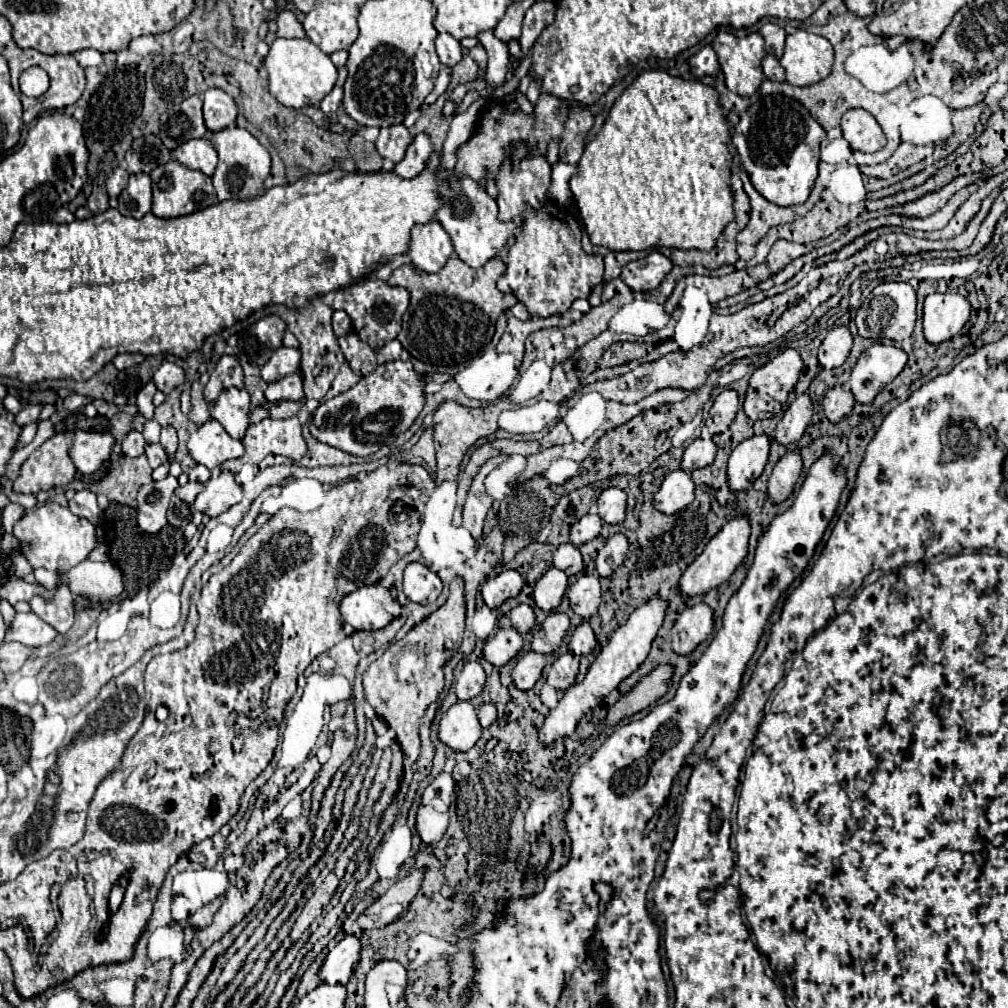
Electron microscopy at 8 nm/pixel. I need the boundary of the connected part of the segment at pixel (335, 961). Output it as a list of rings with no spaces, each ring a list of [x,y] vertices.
[[[346,936],[342,942],[338,942],[326,956],[322,968],[320,968],[320,980],[322,982],[348,982],[354,966],[360,960],[360,938],[358,936]]]

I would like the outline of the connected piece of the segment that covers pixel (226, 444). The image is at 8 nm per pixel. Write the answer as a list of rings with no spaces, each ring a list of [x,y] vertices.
[[[208,420],[190,436],[188,452],[194,462],[212,470],[226,460],[240,458],[244,446],[240,440],[234,440],[218,420]]]

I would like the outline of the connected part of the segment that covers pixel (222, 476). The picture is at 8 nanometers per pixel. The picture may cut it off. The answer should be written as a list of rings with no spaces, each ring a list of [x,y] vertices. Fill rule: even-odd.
[[[220,472],[212,476],[206,484],[204,490],[196,496],[194,508],[210,518],[220,516],[226,512],[230,506],[238,504],[242,500],[242,488],[236,484],[232,472]]]

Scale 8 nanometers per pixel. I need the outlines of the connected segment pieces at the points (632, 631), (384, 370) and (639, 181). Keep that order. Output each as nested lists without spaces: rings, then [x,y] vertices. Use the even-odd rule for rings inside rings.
[[[652,598],[652,602],[646,602],[644,606],[640,606],[640,610],[634,610],[630,614],[628,622],[614,632],[608,646],[604,646],[602,652],[596,656],[586,678],[580,684],[574,684],[574,688],[568,688],[564,692],[564,696],[560,698],[558,706],[548,712],[544,724],[540,728],[540,736],[538,736],[542,746],[550,746],[556,740],[572,736],[576,730],[576,724],[586,714],[590,714],[602,702],[602,698],[606,698],[624,678],[628,678],[644,662],[644,658],[650,652],[650,644],[652,644],[658,628],[664,622],[664,614],[666,614],[666,602],[660,598]]]
[[[394,360],[394,362],[388,362],[388,364],[380,364],[380,366],[376,366],[376,370],[368,378],[362,378],[348,392],[338,394],[332,400],[326,400],[324,404],[320,404],[314,410],[312,422],[308,426],[310,434],[318,442],[330,444],[330,446],[334,446],[342,452],[348,452],[348,454],[354,454],[354,456],[370,456],[378,448],[382,448],[386,444],[392,444],[394,438],[398,438],[400,434],[404,434],[412,426],[412,422],[416,420],[416,416],[420,414],[420,410],[424,406],[424,386],[426,386],[426,382],[412,368],[410,362]]]
[[[648,70],[644,74],[640,74],[634,84],[630,88],[626,88],[622,92],[622,96],[614,102],[600,134],[596,134],[596,138],[584,148],[584,154],[578,162],[578,172],[576,176],[570,180],[570,188],[572,194],[576,198],[578,210],[584,218],[586,224],[586,232],[590,236],[590,242],[596,246],[604,246],[608,250],[614,252],[624,252],[624,250],[650,250],[650,248],[658,248],[658,246],[668,246],[668,248],[680,248],[680,250],[712,250],[720,232],[724,230],[724,226],[734,218],[734,196],[730,190],[730,164],[732,164],[732,154],[728,150],[730,144],[730,132],[728,132],[728,124],[726,118],[722,114],[720,102],[718,102],[718,92],[712,86],[704,86],[698,80],[682,80],[676,76],[670,76],[668,72],[660,72],[660,70]]]

